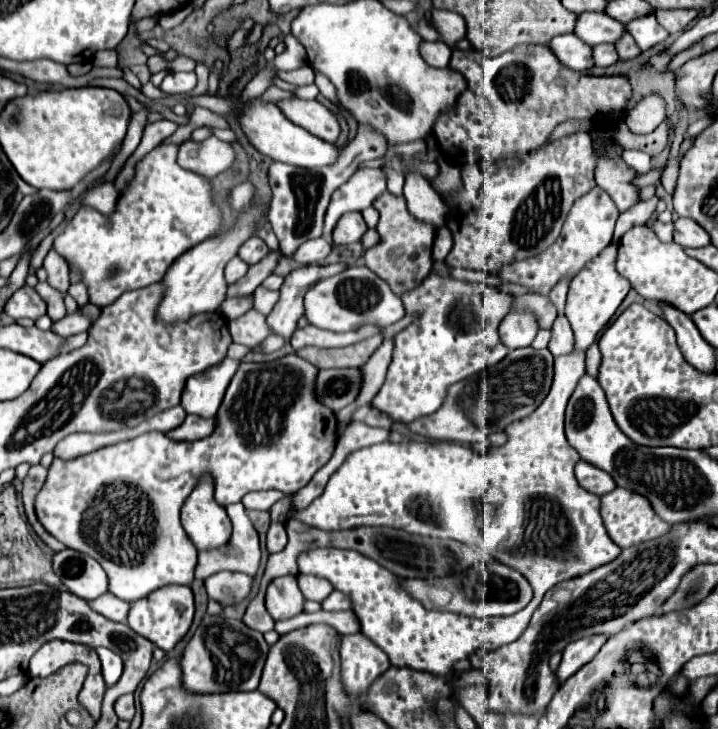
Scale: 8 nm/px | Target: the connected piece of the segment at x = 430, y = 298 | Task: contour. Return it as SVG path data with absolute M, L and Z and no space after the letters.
M432 272L418 288L402 294L402 302L406 306L406 312L418 312L420 318L396 334L392 361L380 392L372 398L372 406L388 414L394 422L408 424L422 416L434 414L446 400L446 392L452 384L476 372L482 372L488 366L498 364L508 354L508 348L498 338L498 324L508 314L512 296L502 294L496 288L490 288L486 284L440 278Z

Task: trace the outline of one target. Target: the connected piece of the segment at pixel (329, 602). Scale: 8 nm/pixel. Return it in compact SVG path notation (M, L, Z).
M332 592L324 602L322 602L324 610L350 610L350 600L346 600L346 596L342 596L340 592Z

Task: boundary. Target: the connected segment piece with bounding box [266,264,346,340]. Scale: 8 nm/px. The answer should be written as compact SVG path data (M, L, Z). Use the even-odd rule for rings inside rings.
M330 264L330 266L304 266L292 270L280 288L280 300L274 306L274 310L268 314L266 322L270 330L276 336L282 336L284 340L290 340L294 330L298 328L298 320L304 314L304 294L308 288L312 288L318 280L334 276L342 272L346 266L344 264Z

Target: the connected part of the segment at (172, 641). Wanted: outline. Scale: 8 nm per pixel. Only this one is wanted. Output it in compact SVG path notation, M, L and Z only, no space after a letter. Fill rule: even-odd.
M166 586L158 592L152 592L150 596L142 598L140 602L134 602L128 616L128 626L148 638L152 644L162 648L164 652L170 652L188 632L194 618L194 596L188 586Z

